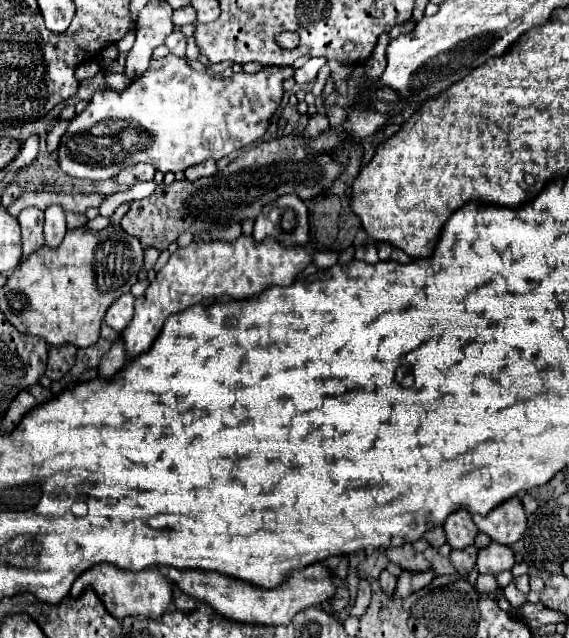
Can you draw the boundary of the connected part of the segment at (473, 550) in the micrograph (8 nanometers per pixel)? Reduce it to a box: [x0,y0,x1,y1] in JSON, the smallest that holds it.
[450,544,478,574]

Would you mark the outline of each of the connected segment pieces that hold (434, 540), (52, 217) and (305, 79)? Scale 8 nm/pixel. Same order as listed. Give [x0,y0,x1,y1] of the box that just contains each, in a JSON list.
[[424,526,446,548],[44,206,66,246],[294,58,328,86]]

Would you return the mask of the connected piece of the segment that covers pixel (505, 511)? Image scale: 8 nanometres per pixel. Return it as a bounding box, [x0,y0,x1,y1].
[474,498,526,544]

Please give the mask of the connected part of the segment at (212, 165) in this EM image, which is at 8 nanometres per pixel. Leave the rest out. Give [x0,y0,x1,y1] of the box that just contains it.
[184,160,216,180]

